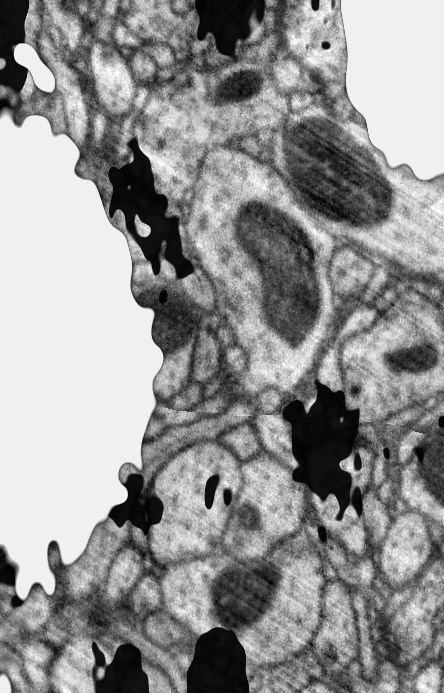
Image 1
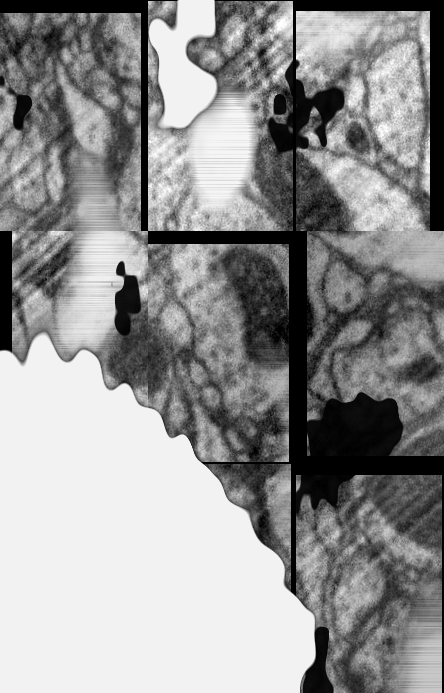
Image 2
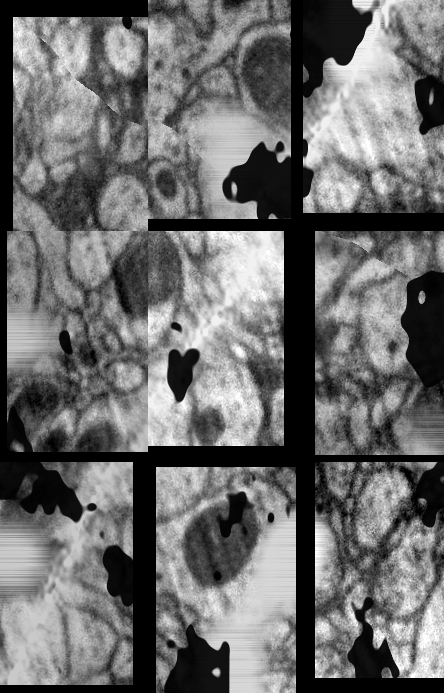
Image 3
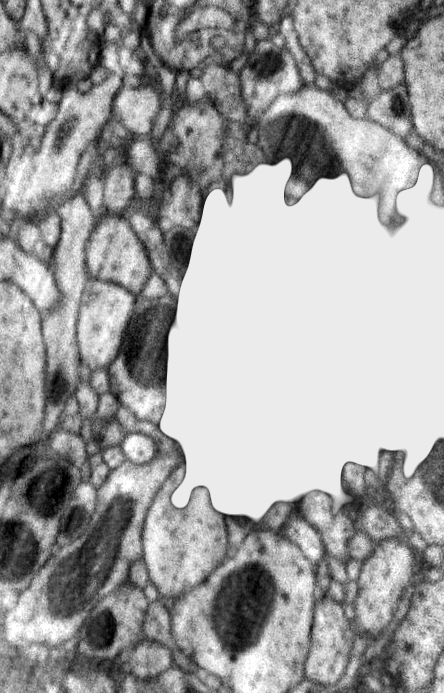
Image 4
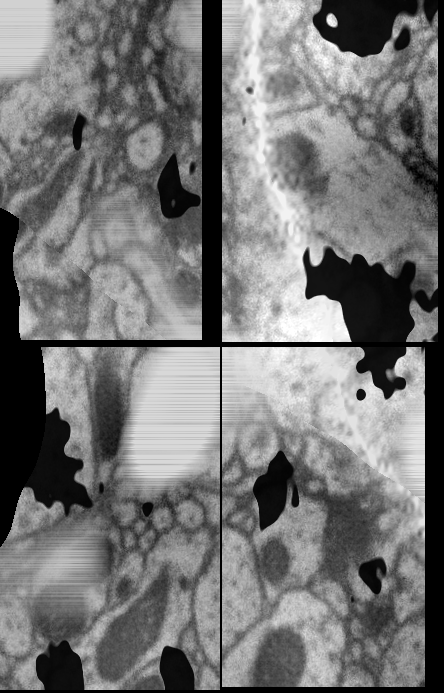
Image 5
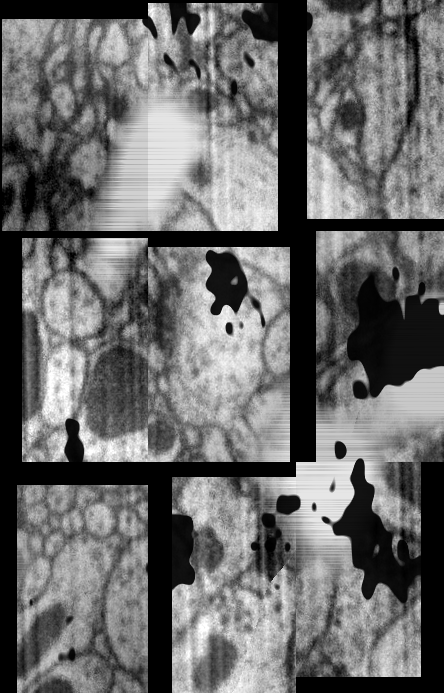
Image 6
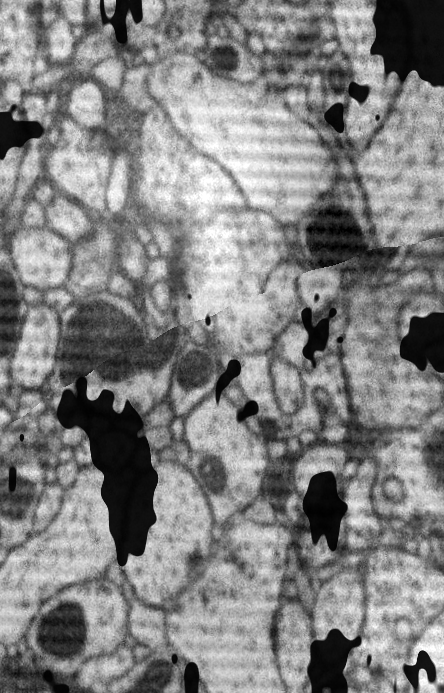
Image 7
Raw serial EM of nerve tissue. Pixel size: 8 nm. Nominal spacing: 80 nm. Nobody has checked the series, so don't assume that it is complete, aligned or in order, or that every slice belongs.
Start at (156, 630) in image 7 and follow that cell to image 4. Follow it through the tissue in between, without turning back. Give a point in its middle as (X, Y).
(157, 627)

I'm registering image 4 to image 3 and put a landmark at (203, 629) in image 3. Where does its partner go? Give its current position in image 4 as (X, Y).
(228, 691)

